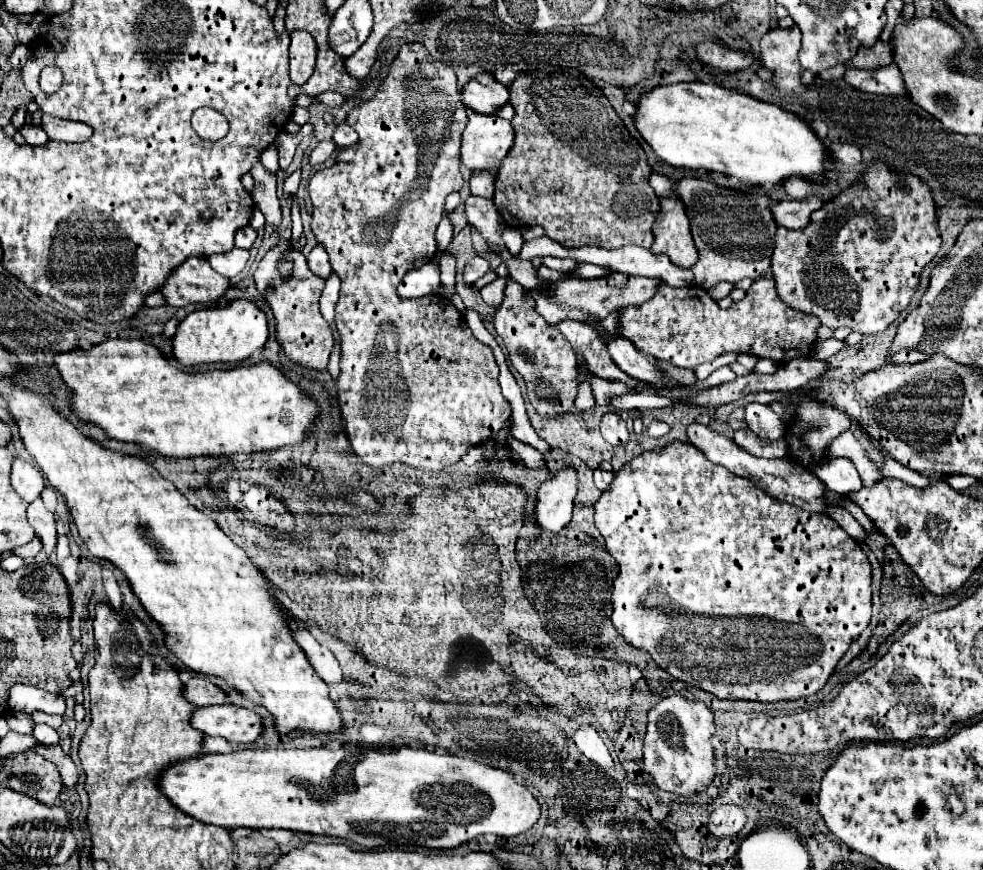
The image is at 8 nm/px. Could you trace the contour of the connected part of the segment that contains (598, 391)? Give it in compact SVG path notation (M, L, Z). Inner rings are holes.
M595 377L591 381L591 385L593 385L597 405L609 405L611 399L633 393L633 389L625 389L625 385L621 385L621 381L601 381L601 377Z

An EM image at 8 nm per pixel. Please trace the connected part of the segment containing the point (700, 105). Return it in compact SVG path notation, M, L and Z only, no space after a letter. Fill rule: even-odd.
M673 83L657 85L645 91L637 101L637 113L633 115L633 125L641 137L649 143L655 155L681 169L705 169L719 171L737 177L743 183L761 185L765 189L773 183L783 183L787 177L809 177L823 173L823 161L827 159L827 149L821 139L807 127L795 113L789 113L777 105L763 103L745 93L725 89L717 83Z

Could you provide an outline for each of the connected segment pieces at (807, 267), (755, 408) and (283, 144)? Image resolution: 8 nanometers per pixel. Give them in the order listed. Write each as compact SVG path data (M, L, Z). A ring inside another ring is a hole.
M883 161L873 163L849 189L827 201L819 211L811 213L811 221L805 229L789 231L779 227L775 239L771 273L781 301L785 301L791 309L815 315L825 327L851 327L863 335L881 333L897 321L919 285L921 269L941 247L937 207L929 185L915 175L901 177Z
M761 403L745 405L745 421L747 421L747 427L761 439L783 437L785 427L781 419L771 411L769 405L761 405Z
M305 123L305 125L299 129L299 133L289 133L289 131L281 129L281 133L279 133L277 139L275 139L275 145L277 145L277 149L279 149L279 167L281 167L281 169L289 167L289 163L291 163L291 159L293 159L293 155L295 155L297 145L299 145L299 143L303 141L303 137L307 137L309 133L313 133L313 127L311 127L309 123Z

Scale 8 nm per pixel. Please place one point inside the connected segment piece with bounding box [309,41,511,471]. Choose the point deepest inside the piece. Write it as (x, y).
(416, 387)

